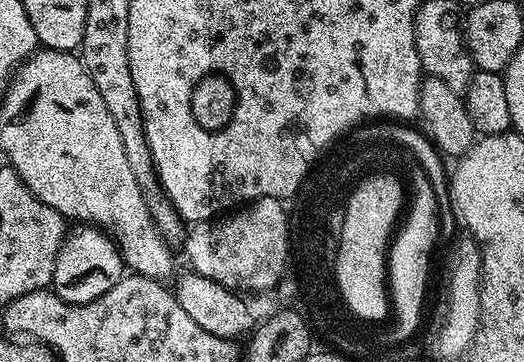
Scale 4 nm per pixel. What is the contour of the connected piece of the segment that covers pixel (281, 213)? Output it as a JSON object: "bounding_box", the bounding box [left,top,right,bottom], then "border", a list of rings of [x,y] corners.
{"bounding_box":[184,197,292,293],"border":[[[260,197],[229,215],[193,222],[184,237],[184,250],[186,249],[186,257],[190,260],[189,268],[235,291],[251,289],[254,293],[262,293],[265,289],[272,288],[281,279],[282,272],[286,269],[286,260],[289,262],[292,257],[290,217],[287,206],[285,209],[282,205],[285,204],[277,197]]]}

